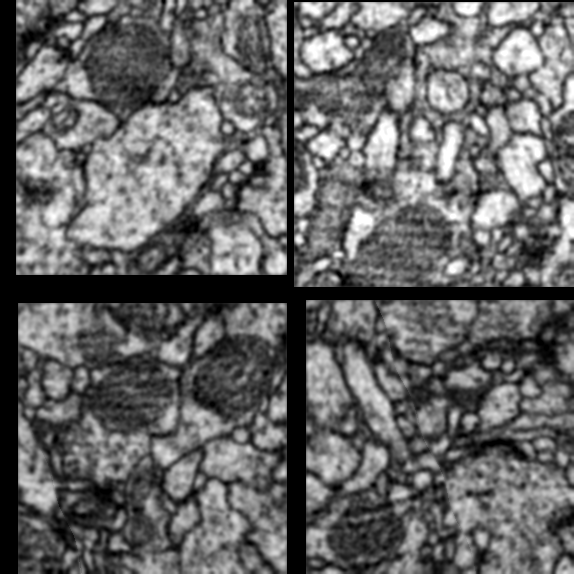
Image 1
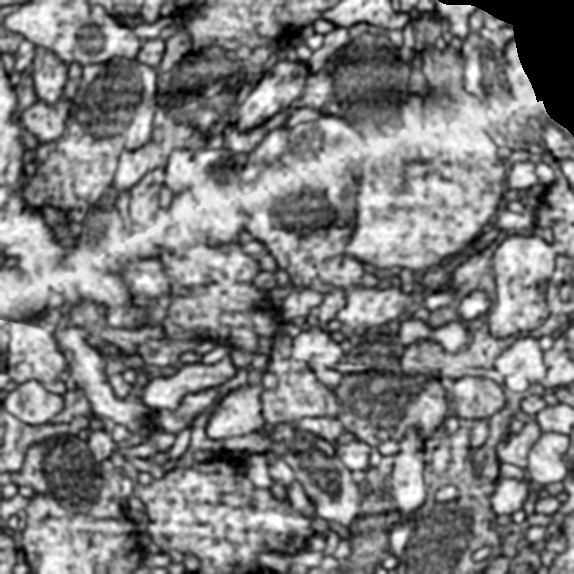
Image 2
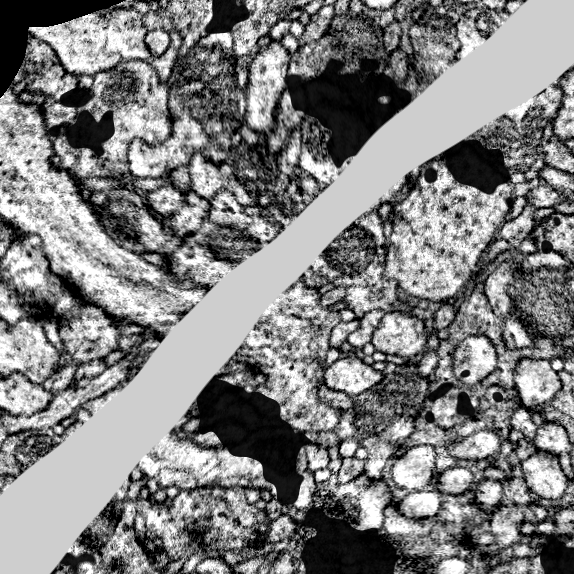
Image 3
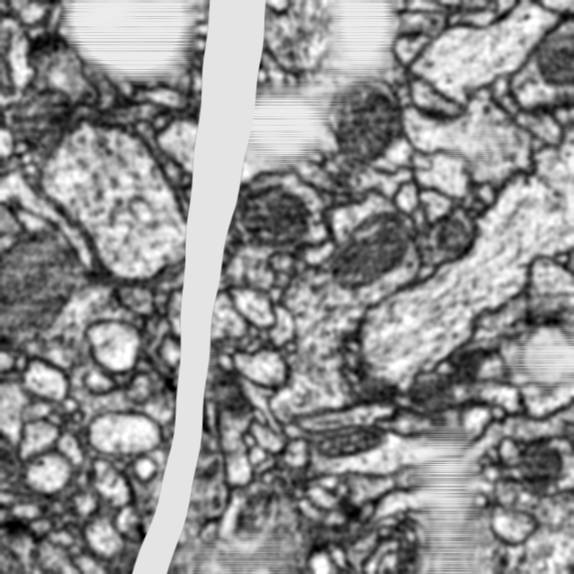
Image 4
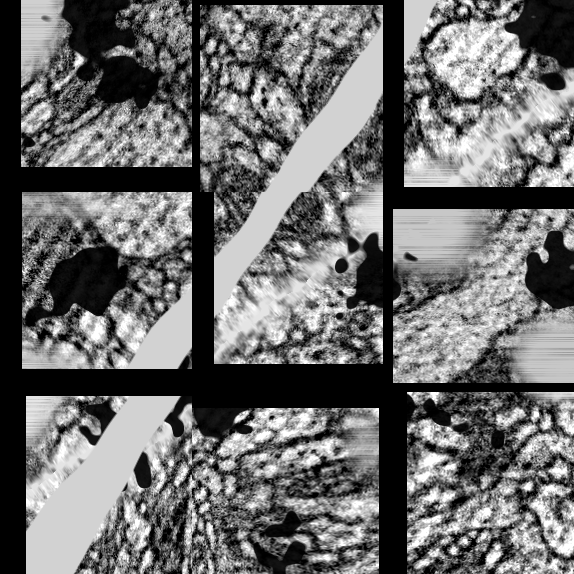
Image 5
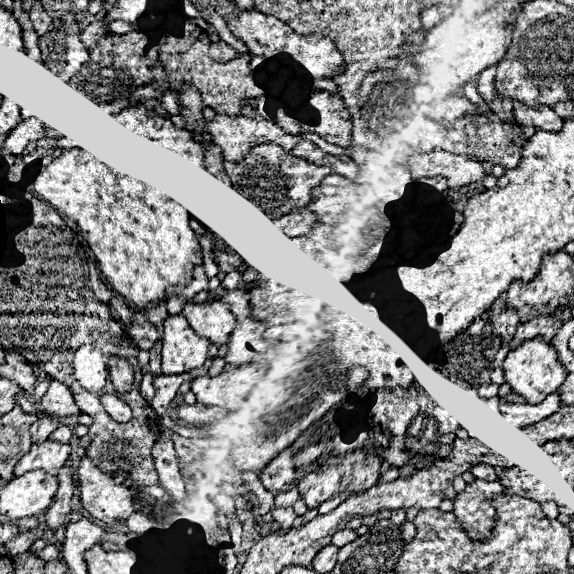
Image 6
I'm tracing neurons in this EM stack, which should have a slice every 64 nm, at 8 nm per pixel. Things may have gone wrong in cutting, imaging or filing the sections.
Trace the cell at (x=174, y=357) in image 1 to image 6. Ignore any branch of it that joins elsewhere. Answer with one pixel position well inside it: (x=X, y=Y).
(x=430, y=18)

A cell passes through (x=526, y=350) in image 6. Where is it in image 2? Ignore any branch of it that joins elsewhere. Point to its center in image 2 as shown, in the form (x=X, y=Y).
(x=33, y=357)

